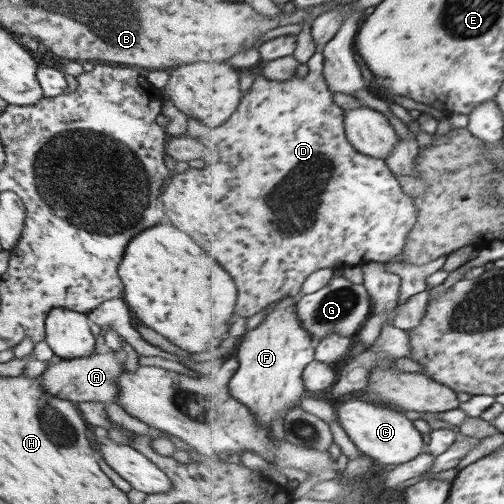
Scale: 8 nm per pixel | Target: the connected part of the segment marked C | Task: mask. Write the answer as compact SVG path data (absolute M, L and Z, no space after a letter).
M350 399L340 404L338 422L350 440L357 446L360 454L374 458L383 464L402 465L411 462L427 451L428 436L413 426L413 420L402 411L395 411L383 404Z

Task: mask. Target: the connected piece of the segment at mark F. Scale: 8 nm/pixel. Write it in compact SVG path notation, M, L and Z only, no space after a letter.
M286 297L268 312L261 326L239 333L230 345L240 364L230 380L230 393L260 418L262 427L269 429L275 419L285 418L308 395L303 375L307 365L316 359L316 347L315 338L301 326L298 297Z

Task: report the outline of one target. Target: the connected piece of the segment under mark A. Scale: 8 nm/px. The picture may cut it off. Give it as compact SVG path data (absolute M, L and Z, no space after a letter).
M107 348L97 350L89 356L63 361L54 361L39 375L42 391L63 400L77 402L116 402L118 400L118 376L122 373L121 358L117 352Z

